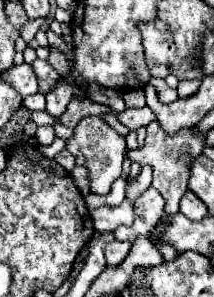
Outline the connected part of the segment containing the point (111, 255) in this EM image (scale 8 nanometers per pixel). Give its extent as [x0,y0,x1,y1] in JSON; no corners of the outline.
[104,241,130,265]

